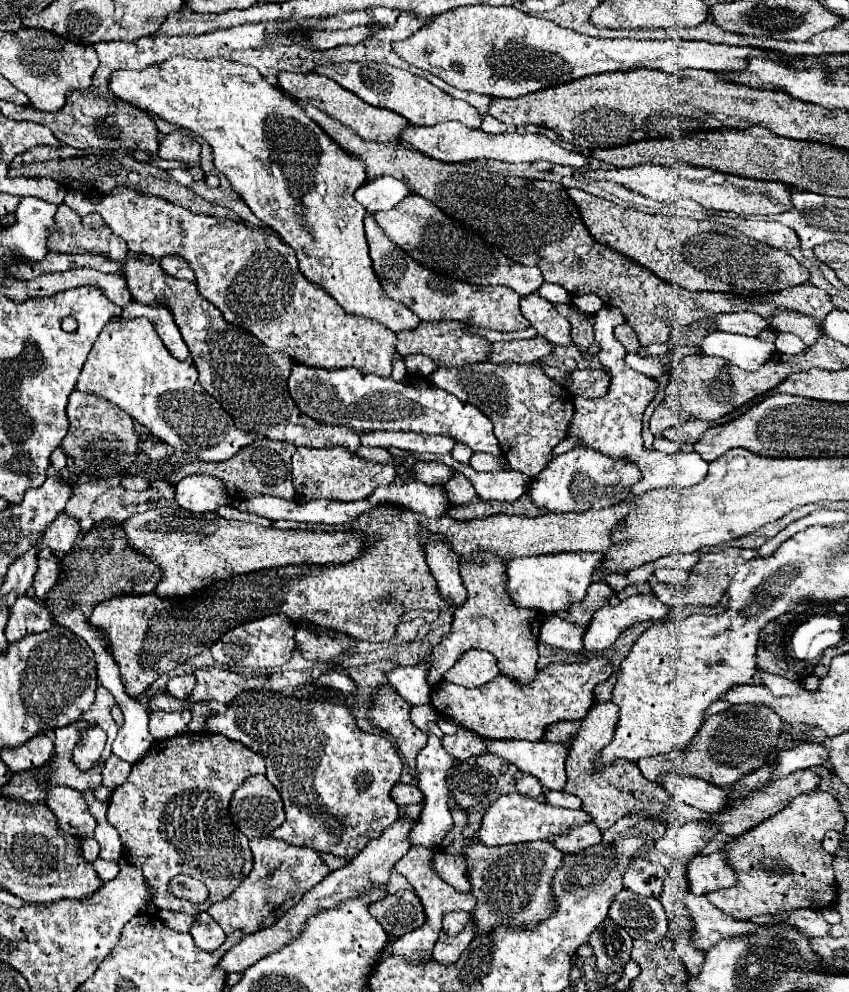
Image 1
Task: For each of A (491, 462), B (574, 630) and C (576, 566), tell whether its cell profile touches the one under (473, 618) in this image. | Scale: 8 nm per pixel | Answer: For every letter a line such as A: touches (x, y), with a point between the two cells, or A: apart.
A: apart
B: touches (539, 628)
C: touches (512, 599)

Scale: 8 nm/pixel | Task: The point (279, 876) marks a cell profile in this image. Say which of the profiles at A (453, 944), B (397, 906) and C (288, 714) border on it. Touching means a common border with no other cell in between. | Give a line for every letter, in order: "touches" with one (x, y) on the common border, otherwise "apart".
A: apart
B: apart
C: touches (294, 845)

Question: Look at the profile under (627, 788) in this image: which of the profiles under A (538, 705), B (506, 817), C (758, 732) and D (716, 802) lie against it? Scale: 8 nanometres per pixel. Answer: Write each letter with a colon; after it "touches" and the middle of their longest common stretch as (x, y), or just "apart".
A: touches (587, 713)
B: touches (587, 813)
C: touches (643, 774)
D: touches (681, 801)

